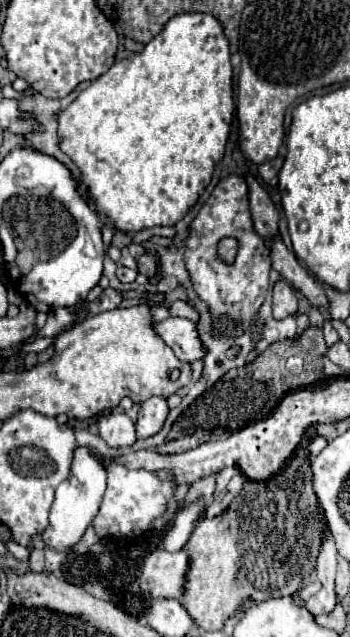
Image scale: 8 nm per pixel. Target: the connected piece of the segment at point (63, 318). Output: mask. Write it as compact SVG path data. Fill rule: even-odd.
M57 307L49 313L49 319L43 329L37 331L37 337L57 337L61 331L69 329L75 321L75 313L71 313L67 307Z

